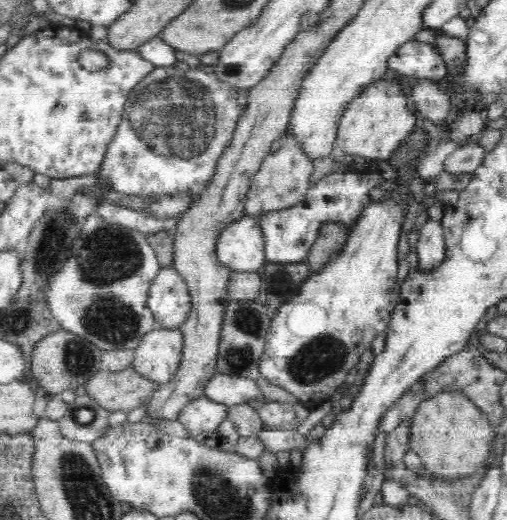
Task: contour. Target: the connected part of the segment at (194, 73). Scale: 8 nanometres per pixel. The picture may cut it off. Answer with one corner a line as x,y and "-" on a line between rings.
175,66
169,67
156,67
156,69
145,77
135,88
131,91
130,97
127,99
126,107
123,111
122,121
116,134
113,136
111,143
107,146
107,151
102,161
101,175
110,181
110,190
117,191
125,195
142,196
149,200
152,194
159,196
169,195
173,193
191,193
195,197
199,195
207,183
211,180
212,175
215,173
216,163
219,161
220,155
223,155
224,148
228,146
231,141
233,132
236,129
236,124
239,123
239,117
242,115
241,107
237,102
239,91
235,87
228,86
227,83
221,82
216,79
212,73
205,73
205,71
198,71
195,68
190,68
188,71
181,71

